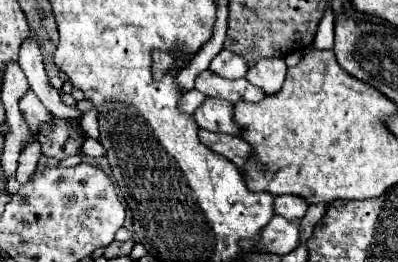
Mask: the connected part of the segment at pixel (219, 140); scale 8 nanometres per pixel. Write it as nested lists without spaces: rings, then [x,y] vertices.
[[[200,129],[200,137],[202,137],[204,145],[208,145],[214,153],[224,155],[226,159],[230,159],[240,169],[252,159],[252,147],[242,137],[208,133],[208,131],[202,131],[202,129]]]

